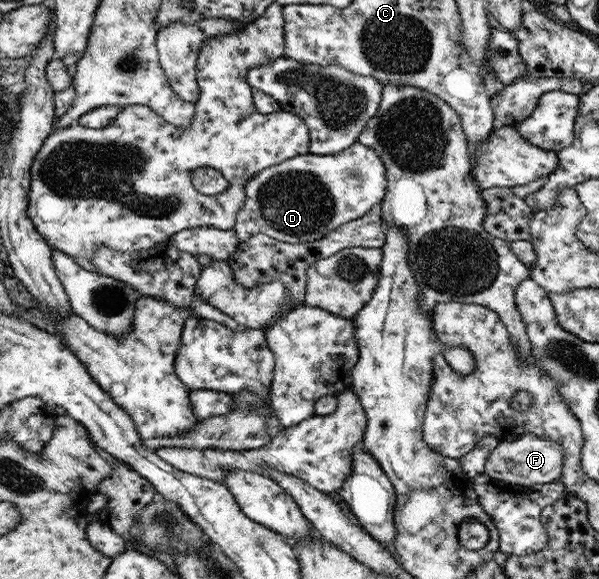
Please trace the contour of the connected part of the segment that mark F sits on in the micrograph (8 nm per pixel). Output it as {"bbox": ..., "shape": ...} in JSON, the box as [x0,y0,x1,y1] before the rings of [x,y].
{"bbox":[484,434,564,487],"shape":[[[521,434],[515,439],[501,441],[489,454],[484,473],[490,478],[525,487],[536,483],[560,481],[564,467],[564,449],[555,440],[535,434]]]}

